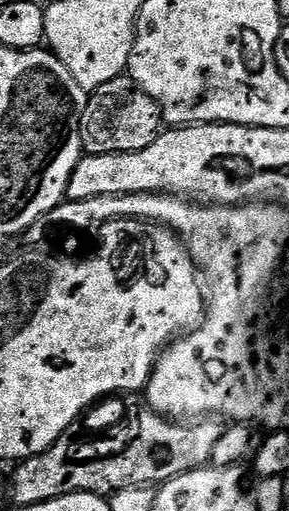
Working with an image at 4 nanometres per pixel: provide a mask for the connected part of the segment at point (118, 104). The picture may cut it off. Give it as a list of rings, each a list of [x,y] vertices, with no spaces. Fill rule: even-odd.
[[[126,74],[118,75],[113,81],[105,81],[97,90],[90,92],[86,99],[77,115],[79,145],[86,154],[104,155],[145,149],[145,145],[159,136],[159,108]]]

